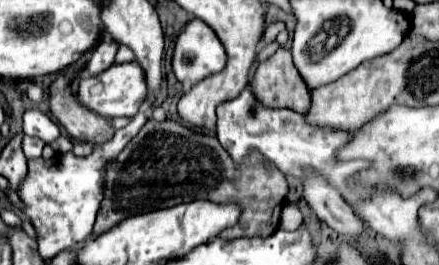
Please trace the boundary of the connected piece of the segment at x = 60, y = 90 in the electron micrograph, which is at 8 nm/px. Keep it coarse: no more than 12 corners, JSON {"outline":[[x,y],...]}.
{"outline":[[64,74],[52,82],[54,118],[80,142],[110,140],[108,120],[82,108]]}

